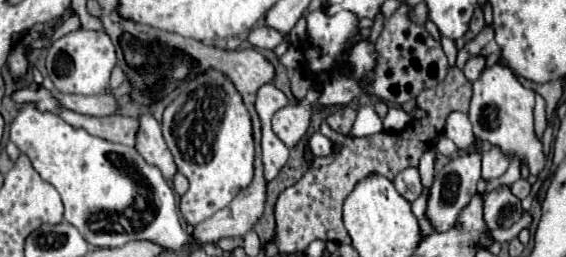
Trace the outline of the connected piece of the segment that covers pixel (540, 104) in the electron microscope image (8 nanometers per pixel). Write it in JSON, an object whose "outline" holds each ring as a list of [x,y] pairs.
{"outline":[[[541,95],[535,97],[535,131],[537,137],[543,137],[543,129],[547,127],[547,115],[545,115],[545,101]]]}

